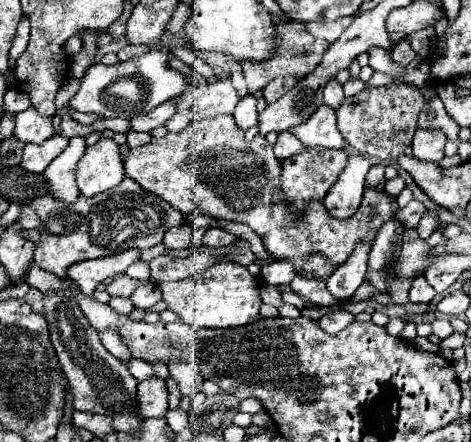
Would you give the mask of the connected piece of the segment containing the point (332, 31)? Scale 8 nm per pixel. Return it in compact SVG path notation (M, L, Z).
M343 17L343 19L337 19L337 21L331 21L331 23L307 23L307 31L311 31L311 35L319 37L319 39L325 39L329 43L335 43L341 33L351 25L353 17Z

